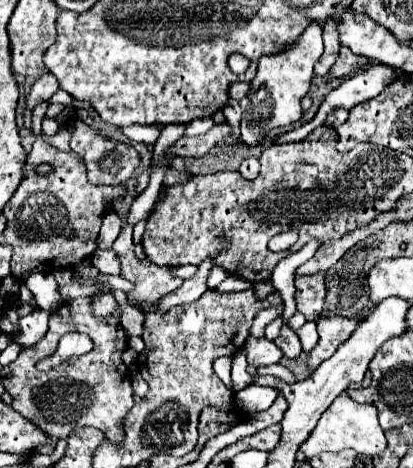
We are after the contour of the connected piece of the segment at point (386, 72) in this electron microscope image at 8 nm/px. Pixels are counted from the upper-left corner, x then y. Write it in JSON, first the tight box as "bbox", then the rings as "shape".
{"bbox":[278,65,396,143],"shape":[[[372,65],[372,67],[352,75],[348,81],[344,81],[340,87],[336,87],[330,95],[326,95],[324,103],[320,105],[320,111],[316,113],[316,117],[312,121],[300,125],[298,129],[294,129],[294,131],[290,131],[286,135],[282,135],[278,139],[278,143],[302,141],[310,131],[314,131],[316,127],[320,127],[324,123],[326,115],[334,107],[352,109],[354,105],[380,95],[394,79],[396,79],[396,73],[392,71],[392,67],[386,67],[386,65]]]}

